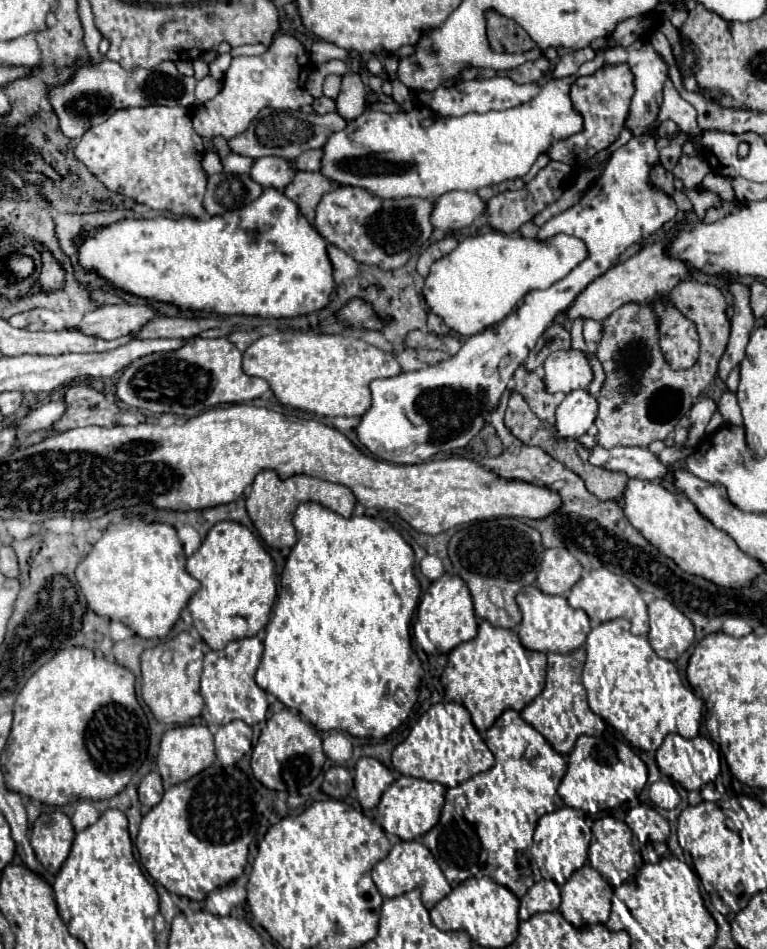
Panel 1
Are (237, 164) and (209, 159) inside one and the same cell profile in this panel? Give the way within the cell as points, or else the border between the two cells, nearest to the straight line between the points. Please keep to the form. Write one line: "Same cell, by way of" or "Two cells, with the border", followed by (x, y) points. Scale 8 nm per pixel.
Two cells, with the border (220, 157), (222, 164), (222, 173)

